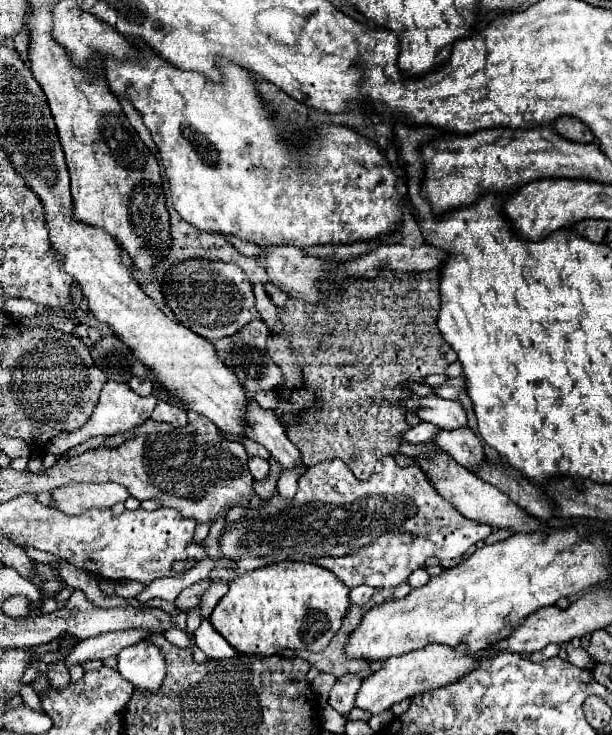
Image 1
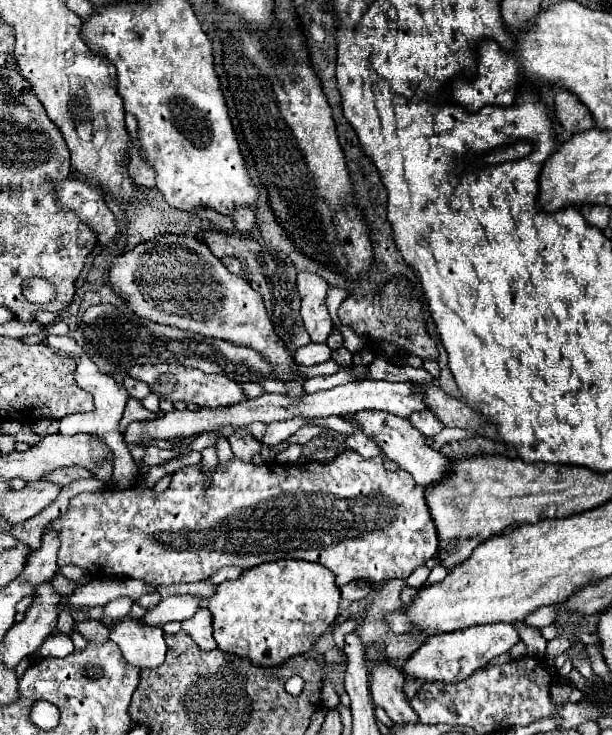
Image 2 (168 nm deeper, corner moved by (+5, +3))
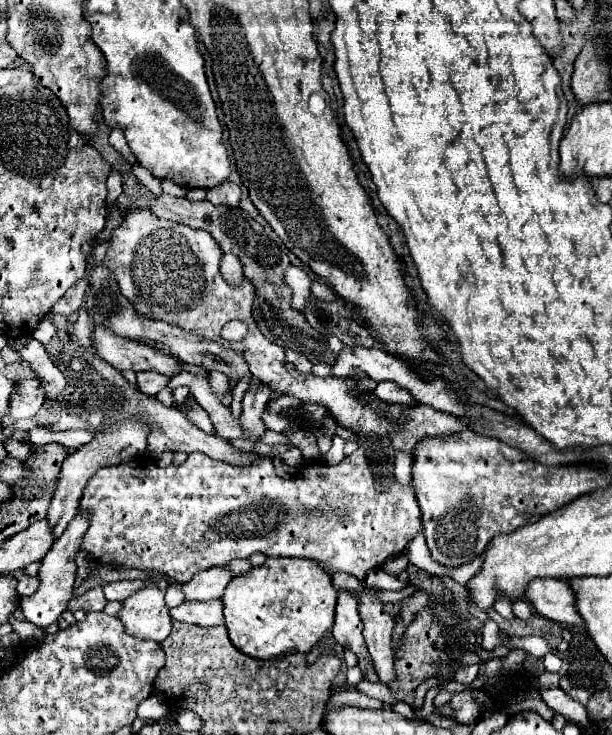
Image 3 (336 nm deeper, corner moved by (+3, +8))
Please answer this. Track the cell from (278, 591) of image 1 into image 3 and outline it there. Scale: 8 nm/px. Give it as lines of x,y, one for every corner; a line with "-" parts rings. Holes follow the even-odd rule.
268,558
262,566
236,576
224,590
224,616
232,644
258,660
290,652
308,654
332,628
336,588
316,560

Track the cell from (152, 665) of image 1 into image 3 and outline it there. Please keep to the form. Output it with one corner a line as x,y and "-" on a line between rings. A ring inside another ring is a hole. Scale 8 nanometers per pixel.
150,584
128,596
124,600
120,620
128,628
128,634
140,636
142,640
156,640
158,644
164,642
172,630
164,590

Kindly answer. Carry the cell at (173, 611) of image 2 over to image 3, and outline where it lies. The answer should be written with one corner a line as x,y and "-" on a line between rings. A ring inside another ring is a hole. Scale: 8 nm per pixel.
228,564
212,566
204,572
198,572
190,582
182,584
186,600
212,600
220,598
224,594
224,588
234,578
234,572
228,568

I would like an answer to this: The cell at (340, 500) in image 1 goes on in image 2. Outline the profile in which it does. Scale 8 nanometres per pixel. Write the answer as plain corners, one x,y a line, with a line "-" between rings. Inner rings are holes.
346,451
342,455
338,455
334,461
328,463
320,463
320,461
308,461
308,463
296,463
296,465
262,465
256,467
252,463
242,463
240,459
232,459
228,463
228,467
220,467
214,471
212,475
212,485
206,489
204,485
204,471
202,465
194,465
194,467
186,467
178,473
172,475
170,487
162,493
162,495
154,495
150,489
134,485
130,489
124,491
104,491
104,493
80,493
76,497
70,499
68,505
68,515
60,515
58,519
50,521
44,529
44,533
54,531
58,533
60,539
60,549
58,549
58,565
66,567
66,565
76,565
82,567
84,571
88,571
92,577
96,579
108,579
108,577
130,577
130,579
142,579
150,585
156,587
168,587
168,585
176,585
176,583
192,583
192,581
204,581
208,579
212,573
216,573
222,567
238,567
238,569
250,569
256,567
260,563
268,563
268,561
278,561
278,559
304,559
304,561
314,561
320,563
324,567
328,567
334,575
336,575
336,585
342,587
350,581
356,579
364,579
370,585
388,581
388,579
406,579
416,567
424,565
428,559
432,559
438,553
438,531
434,525
434,519
430,515
430,509
424,501
424,489
420,485
414,483
414,479
410,477
410,473
398,469
394,473
384,469
384,461
382,457
372,457
372,459
364,459
362,455
358,455
356,451

